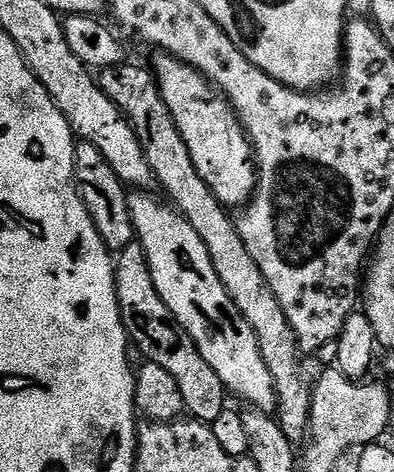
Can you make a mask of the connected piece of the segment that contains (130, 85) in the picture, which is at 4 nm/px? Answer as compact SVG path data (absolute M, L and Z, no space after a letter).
M124 63L102 70L97 80L105 95L135 129L141 151L145 151L145 159L149 159L149 167L153 167L158 188L167 192L166 200L178 209L189 227L201 235L201 243L205 243L205 251L209 251L213 271L217 271L229 299L237 303L237 311L245 315L249 327L253 327L257 335L265 367L269 367L269 375L273 375L281 431L285 431L293 443L302 442L308 436L312 390L299 374L299 361L295 358L295 332L289 319L285 319L285 311L281 311L281 303L277 303L277 295L273 295L265 275L261 275L256 257L249 255L249 247L245 247L241 239L236 218L227 214L230 213L228 206L221 204L217 195L209 191L205 179L197 175L197 167L193 167L193 159L189 159L189 147L185 147L185 139L181 139L181 131L177 131L177 123L173 123L173 115L169 107L165 107L165 99L161 99L154 72L150 68L142 69L139 65Z

